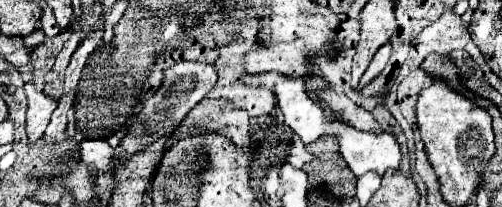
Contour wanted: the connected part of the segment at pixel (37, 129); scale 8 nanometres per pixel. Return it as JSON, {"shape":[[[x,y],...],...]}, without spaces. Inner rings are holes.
{"shape":[[[30,83],[24,85],[24,91],[26,91],[26,99],[28,99],[26,133],[28,133],[28,141],[36,143],[44,135],[44,129],[46,129],[46,125],[50,121],[50,115],[56,109],[56,101],[52,101],[50,97],[44,97]]]}

